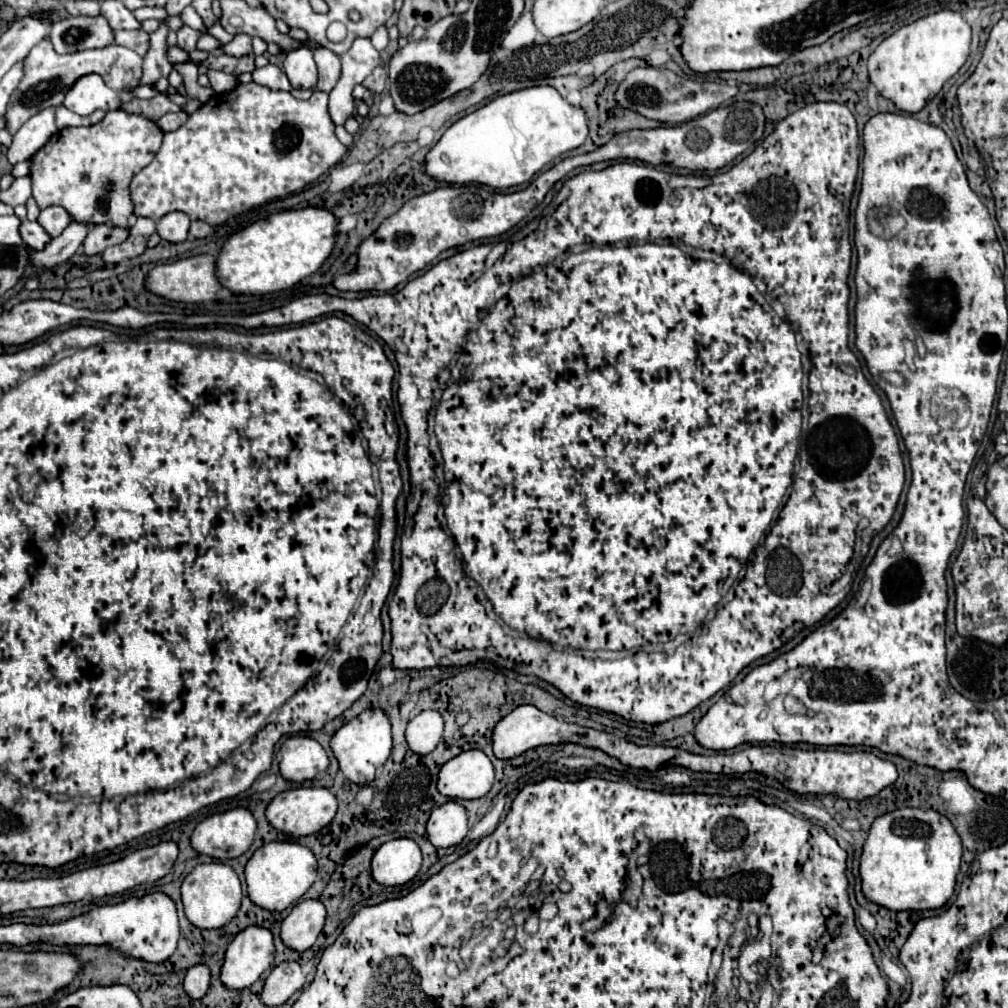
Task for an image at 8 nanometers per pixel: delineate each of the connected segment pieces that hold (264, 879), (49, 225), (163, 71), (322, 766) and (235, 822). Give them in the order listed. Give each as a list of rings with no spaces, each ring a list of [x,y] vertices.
[[[270,842],[252,854],[244,868],[244,874],[248,898],[268,912],[282,912],[300,900],[304,892],[314,884],[316,858],[306,846],[300,846],[296,842]]]
[[[50,206],[40,212],[38,222],[44,226],[44,230],[54,238],[60,236],[62,230],[72,222],[72,216],[62,206]]]
[[[160,24],[158,32],[150,34],[152,38],[152,48],[150,52],[144,56],[144,76],[142,76],[142,84],[154,84],[158,78],[168,78],[172,72],[172,64],[166,58],[166,34],[168,34],[168,26]]]
[[[290,736],[280,746],[278,766],[284,780],[306,782],[328,768],[328,756],[316,740],[308,736]]]
[[[234,808],[198,822],[190,844],[198,854],[230,860],[242,856],[252,846],[254,832],[254,816],[246,808]]]

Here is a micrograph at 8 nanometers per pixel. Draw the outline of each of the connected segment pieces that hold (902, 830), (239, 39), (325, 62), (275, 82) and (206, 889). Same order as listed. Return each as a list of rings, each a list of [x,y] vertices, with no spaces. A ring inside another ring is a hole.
[[[900,808],[878,816],[860,856],[866,900],[888,910],[936,910],[954,894],[962,860],[962,842],[950,820],[936,810]]]
[[[236,34],[232,42],[222,44],[220,48],[228,56],[244,56],[244,54],[252,52],[252,38],[248,34]]]
[[[324,46],[314,50],[314,60],[318,64],[318,84],[316,90],[330,92],[340,78],[340,58]]]
[[[264,66],[264,68],[256,68],[252,72],[252,80],[256,84],[262,84],[262,86],[268,86],[272,90],[290,90],[290,82],[286,78],[286,74],[278,68],[278,66]]]
[[[220,862],[198,864],[184,878],[184,882],[180,886],[180,894],[182,894],[186,918],[196,928],[208,928],[208,930],[210,928],[222,928],[224,924],[228,924],[236,916],[236,912],[240,908],[240,900],[242,900],[240,880],[238,880],[234,868],[228,864],[220,864]]]

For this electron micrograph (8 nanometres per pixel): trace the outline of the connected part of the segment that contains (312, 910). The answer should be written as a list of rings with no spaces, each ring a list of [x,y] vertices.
[[[300,900],[292,912],[282,920],[280,938],[284,946],[296,952],[312,948],[318,934],[322,932],[326,908],[318,900]]]

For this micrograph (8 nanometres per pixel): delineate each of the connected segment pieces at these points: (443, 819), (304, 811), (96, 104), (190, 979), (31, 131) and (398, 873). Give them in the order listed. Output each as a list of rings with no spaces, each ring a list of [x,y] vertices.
[[[448,800],[436,808],[426,824],[426,836],[436,848],[450,848],[462,842],[468,832],[468,818],[462,804]]]
[[[294,788],[278,794],[266,808],[266,818],[272,828],[278,832],[290,834],[292,838],[302,838],[310,834],[318,834],[330,820],[334,818],[338,802],[334,794],[326,788]]]
[[[88,74],[72,86],[66,94],[64,106],[78,116],[90,116],[98,108],[116,110],[120,106],[120,98],[116,90],[108,88],[98,74]]]
[[[198,964],[198,966],[192,966],[192,968],[186,972],[184,992],[186,992],[192,1000],[200,1000],[200,998],[206,994],[208,984],[210,984],[210,970],[208,970],[208,966]]]
[[[46,108],[38,114],[34,114],[14,136],[12,136],[12,146],[8,148],[8,160],[10,164],[22,162],[32,158],[36,150],[40,150],[52,134],[56,134],[56,124],[54,124],[54,108]]]
[[[410,838],[382,844],[372,858],[372,878],[382,886],[400,886],[412,880],[422,864],[420,848]]]

